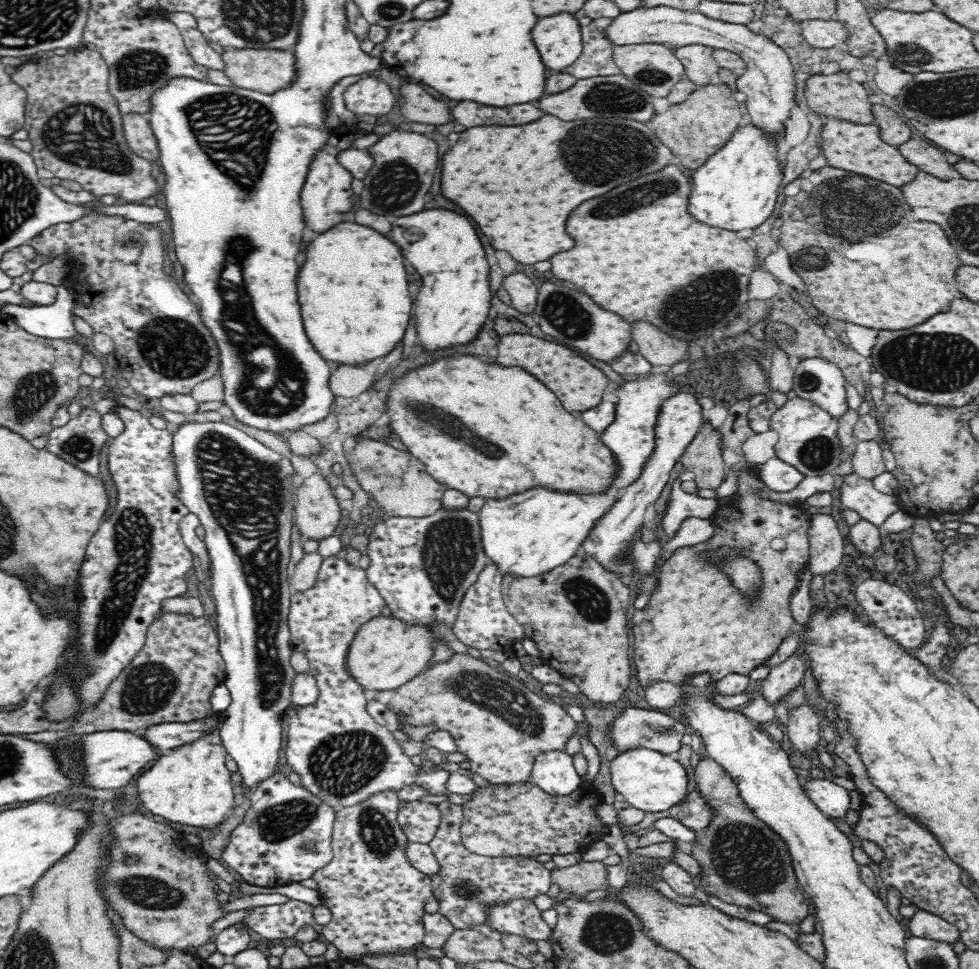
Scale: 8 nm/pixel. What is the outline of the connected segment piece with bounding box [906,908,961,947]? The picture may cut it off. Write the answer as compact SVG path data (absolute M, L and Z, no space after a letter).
M920 908L906 922L906 926L909 935L949 944L952 947L961 940L961 933L958 927Z

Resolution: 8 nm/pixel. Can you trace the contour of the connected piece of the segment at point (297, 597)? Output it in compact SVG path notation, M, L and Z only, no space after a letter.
M324 558L318 572L318 580L314 586L303 592L292 592L291 606L288 614L290 627L291 649L304 652L307 656L310 673L319 688L316 704L308 708L293 708L286 710L288 720L288 740L286 740L286 758L292 770L298 772L301 784L321 800L328 803L334 810L344 806L354 806L364 802L375 792L386 789L402 789L405 784L418 783L428 789L428 794L440 797L446 790L446 782L450 778L450 770L440 769L429 773L416 775L419 769L410 763L408 757L398 746L392 733L386 727L377 724L368 713L364 705L364 689L347 673L345 658L350 642L355 637L356 631L370 622L372 618L380 616L384 610L384 598L380 596L376 587L368 580L365 570L361 567L350 565L344 560Z

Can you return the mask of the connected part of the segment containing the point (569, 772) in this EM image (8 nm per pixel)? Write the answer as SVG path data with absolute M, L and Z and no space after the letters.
M557 750L535 758L529 781L556 798L568 796L584 784L572 756Z

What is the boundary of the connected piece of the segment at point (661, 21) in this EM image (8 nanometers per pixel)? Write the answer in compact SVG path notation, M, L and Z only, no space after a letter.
M670 6L656 8L637 7L615 16L605 28L603 35L613 46L631 44L664 44L671 48L700 45L712 49L731 50L745 62L745 72L737 76L738 92L746 94L743 108L750 116L750 125L757 128L765 140L782 140L786 123L796 106L796 79L790 55L764 33L749 30L746 25L713 19L695 11L683 11Z

